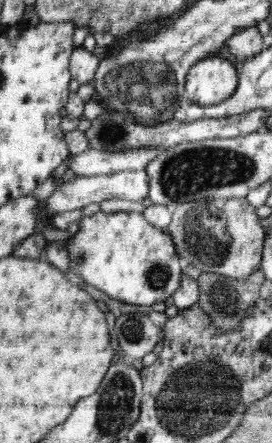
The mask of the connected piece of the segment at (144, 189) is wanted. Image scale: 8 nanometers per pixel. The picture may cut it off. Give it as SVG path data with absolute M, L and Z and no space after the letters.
M145 169L138 171L120 171L111 175L94 175L90 177L76 176L71 181L63 182L44 200L43 210L54 216L59 212L84 208L92 202L101 203L108 199L124 199L125 201L141 202L148 197L149 178Z

